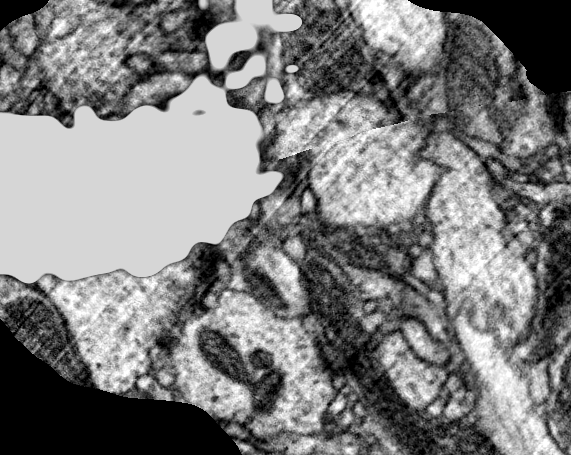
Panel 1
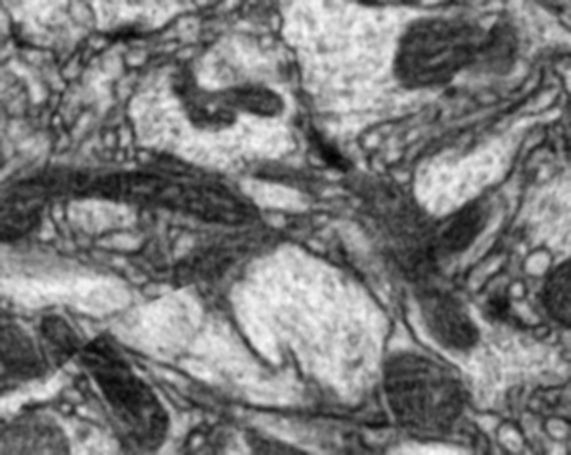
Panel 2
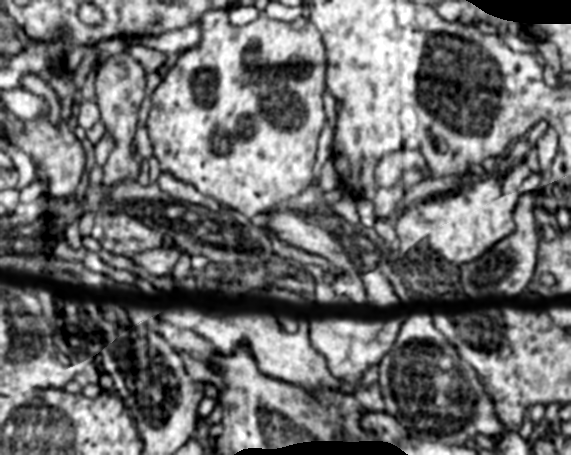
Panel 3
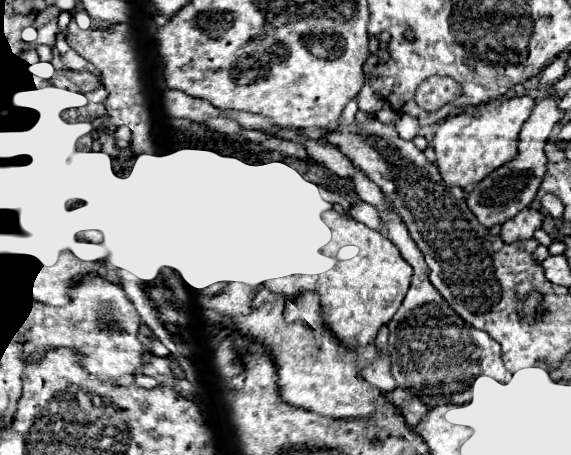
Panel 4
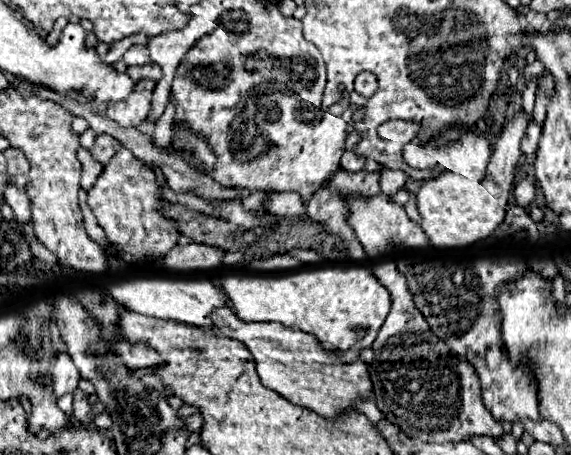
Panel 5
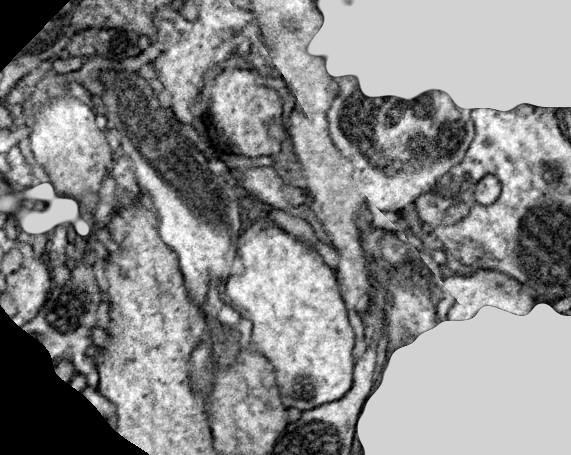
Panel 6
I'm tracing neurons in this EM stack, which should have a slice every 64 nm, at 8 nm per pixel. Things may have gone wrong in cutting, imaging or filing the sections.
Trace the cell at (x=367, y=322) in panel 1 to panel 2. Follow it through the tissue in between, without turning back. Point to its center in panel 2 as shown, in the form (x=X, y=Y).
(x=160, y=229)

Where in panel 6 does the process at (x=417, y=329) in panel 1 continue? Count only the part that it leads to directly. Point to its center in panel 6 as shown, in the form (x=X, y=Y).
(x=267, y=185)

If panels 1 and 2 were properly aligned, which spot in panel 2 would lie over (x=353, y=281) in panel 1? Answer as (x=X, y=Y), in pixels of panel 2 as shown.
(x=205, y=233)

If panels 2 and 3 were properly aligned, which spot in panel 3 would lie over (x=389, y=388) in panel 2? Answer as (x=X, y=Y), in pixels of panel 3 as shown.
(x=393, y=377)

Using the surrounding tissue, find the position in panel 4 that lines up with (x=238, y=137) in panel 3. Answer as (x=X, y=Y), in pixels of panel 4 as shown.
(x=264, y=65)

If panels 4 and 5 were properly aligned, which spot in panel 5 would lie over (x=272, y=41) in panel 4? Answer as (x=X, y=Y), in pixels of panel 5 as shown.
(x=260, y=106)

